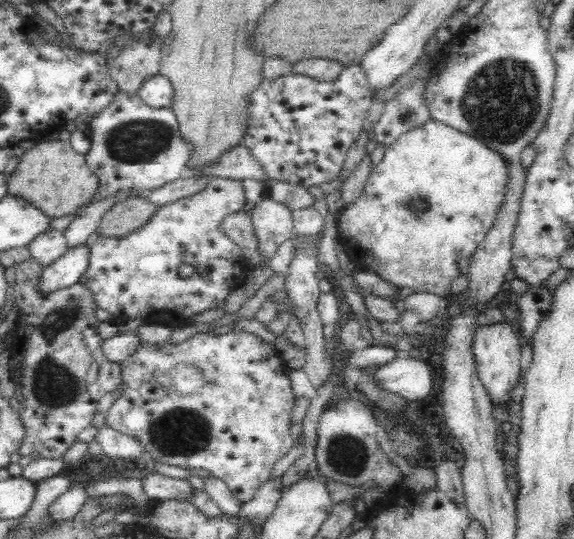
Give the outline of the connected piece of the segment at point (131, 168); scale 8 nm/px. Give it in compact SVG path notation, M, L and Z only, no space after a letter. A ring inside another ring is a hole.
M119 87L114 92L111 102L92 116L86 130L91 146L84 152L85 163L99 182L90 201L79 205L73 212L76 216L91 204L105 198L113 198L117 194L127 197L143 196L146 191L187 175L185 162L191 156L191 147L183 143L179 135L179 124L172 110L169 107L148 106L138 95L130 96Z

